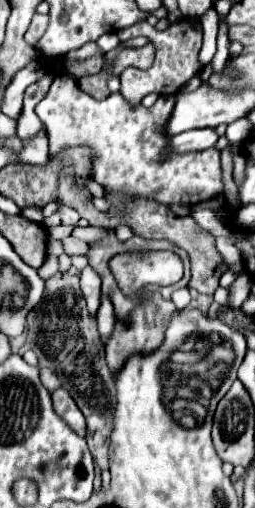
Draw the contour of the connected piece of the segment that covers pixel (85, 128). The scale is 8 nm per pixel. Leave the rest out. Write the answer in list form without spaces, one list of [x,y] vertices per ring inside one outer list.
[[[57,75],[47,97],[35,107],[35,113],[43,121],[49,135],[49,153],[55,157],[63,149],[69,147],[87,147],[91,151],[91,175],[93,179],[105,187],[105,199],[109,201],[107,215],[113,217],[127,201],[135,197],[145,197],[149,201],[157,201],[161,205],[199,205],[203,201],[225,197],[223,177],[221,177],[221,151],[211,147],[205,151],[189,151],[175,153],[169,149],[169,137],[165,133],[165,125],[169,123],[169,113],[173,113],[175,95],[161,95],[151,109],[131,107],[125,103],[121,93],[111,93],[103,101],[95,101],[91,95],[77,87],[75,77]]]

